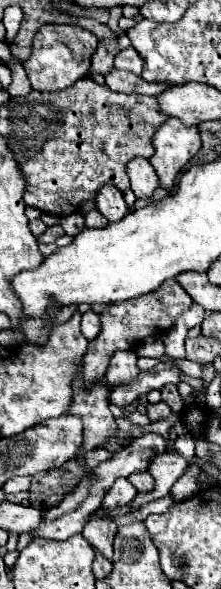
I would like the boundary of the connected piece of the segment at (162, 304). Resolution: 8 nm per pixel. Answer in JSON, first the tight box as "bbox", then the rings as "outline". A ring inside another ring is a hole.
{"bbox":[82,278,192,388],"outline":[[[170,278],[170,280],[166,280],[166,284],[162,284],[158,290],[154,290],[154,292],[150,292],[146,296],[138,296],[138,298],[126,300],[122,304],[106,306],[100,312],[102,330],[94,340],[88,342],[88,350],[86,350],[86,356],[82,360],[82,376],[84,376],[86,388],[90,388],[90,384],[96,384],[96,382],[100,382],[104,378],[110,356],[116,350],[130,350],[140,340],[148,338],[150,334],[164,332],[164,330],[172,328],[176,318],[182,312],[186,312],[190,308],[190,304],[192,304],[192,298],[188,296],[188,292],[178,284],[176,278]]]}

